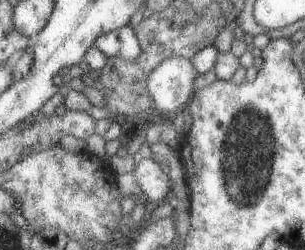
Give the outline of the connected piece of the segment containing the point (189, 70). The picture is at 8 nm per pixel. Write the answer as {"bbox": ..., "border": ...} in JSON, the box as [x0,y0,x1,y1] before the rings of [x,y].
{"bbox":[146,55,197,116],"border":[[[173,55],[162,60],[146,80],[151,108],[162,116],[172,116],[183,110],[193,94],[197,75],[188,58]]]}

